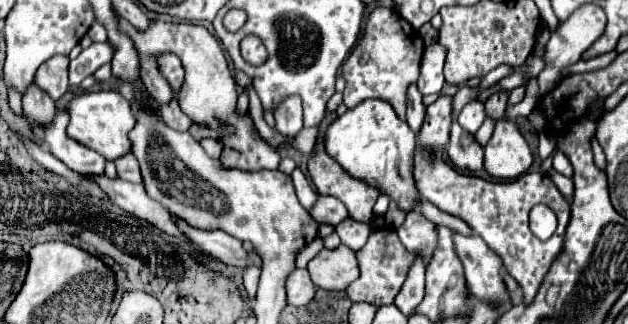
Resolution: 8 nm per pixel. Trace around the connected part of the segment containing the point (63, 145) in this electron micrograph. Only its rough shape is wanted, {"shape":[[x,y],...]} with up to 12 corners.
{"shape":[[63,110],[43,126],[55,158],[83,176],[105,174],[105,156],[71,140]]}

